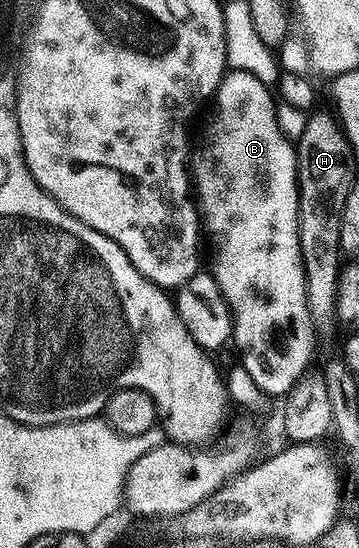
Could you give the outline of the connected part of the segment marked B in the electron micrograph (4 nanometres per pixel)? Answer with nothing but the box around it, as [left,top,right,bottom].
[192,71,316,398]

